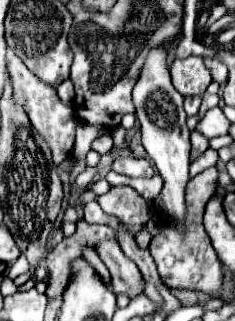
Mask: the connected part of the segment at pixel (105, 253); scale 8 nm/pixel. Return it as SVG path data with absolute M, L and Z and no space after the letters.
M103 240L95 246L99 258L107 266L113 278L113 292L115 294L129 294L129 298L143 294L143 276L135 262L131 262L123 250L119 248L117 240Z

